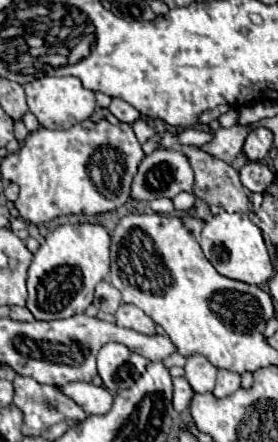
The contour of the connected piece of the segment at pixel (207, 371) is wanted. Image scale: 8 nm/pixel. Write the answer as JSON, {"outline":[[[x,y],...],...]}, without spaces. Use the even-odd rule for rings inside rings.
{"outline":[[[199,354],[187,358],[185,378],[189,380],[189,384],[195,392],[211,392],[215,386],[215,376],[217,376],[217,368],[211,366],[211,362],[207,362],[207,358],[203,358]]]}

